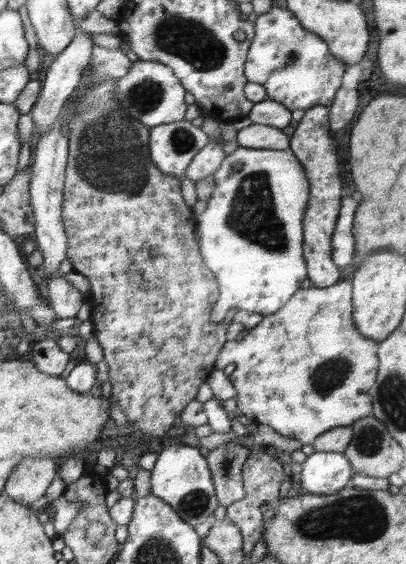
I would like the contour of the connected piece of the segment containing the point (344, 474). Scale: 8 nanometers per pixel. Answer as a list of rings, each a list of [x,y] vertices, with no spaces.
[[[313,452],[303,461],[295,484],[304,493],[330,494],[350,485],[353,475],[353,465],[345,452]]]

